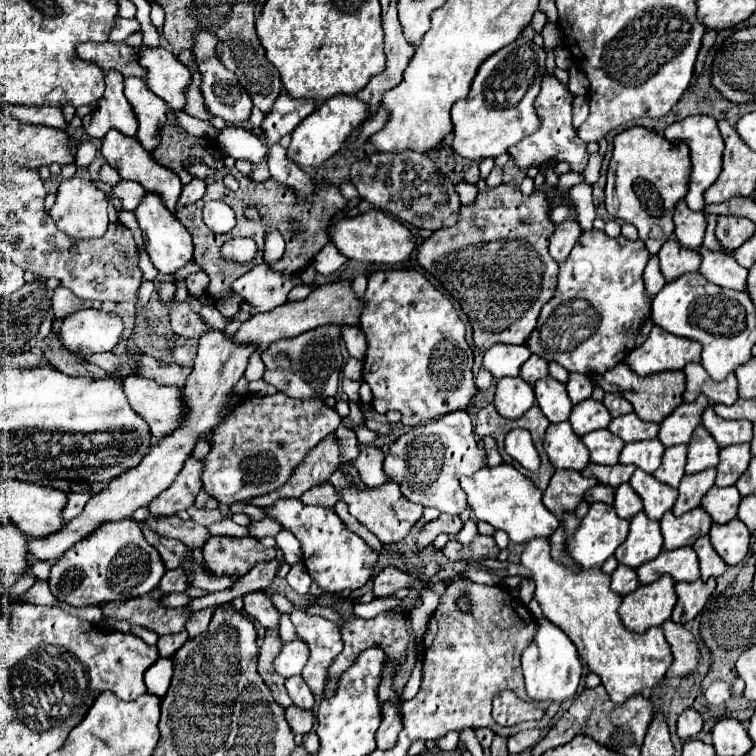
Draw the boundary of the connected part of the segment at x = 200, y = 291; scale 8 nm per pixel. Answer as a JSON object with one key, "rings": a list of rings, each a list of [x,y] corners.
{"rings":[[[199,270],[199,272],[193,272],[191,276],[187,276],[187,278],[185,278],[185,284],[187,284],[187,290],[189,290],[191,294],[203,296],[203,294],[205,294],[205,286],[209,284],[209,276],[207,276],[203,270]]]}

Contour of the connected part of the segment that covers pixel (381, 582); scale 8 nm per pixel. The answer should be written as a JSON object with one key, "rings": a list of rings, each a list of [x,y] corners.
{"rings":[[[389,565],[375,576],[373,584],[375,584],[373,594],[375,594],[377,598],[387,598],[387,596],[391,596],[395,590],[413,586],[415,582],[413,582],[413,578],[411,578],[407,572],[400,571],[393,565]]]}

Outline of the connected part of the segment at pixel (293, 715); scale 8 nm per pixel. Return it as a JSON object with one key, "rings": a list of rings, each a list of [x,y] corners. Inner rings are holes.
{"rings":[[[289,706],[285,710],[285,718],[295,734],[307,734],[313,728],[313,714],[311,710],[303,710],[299,706]]]}

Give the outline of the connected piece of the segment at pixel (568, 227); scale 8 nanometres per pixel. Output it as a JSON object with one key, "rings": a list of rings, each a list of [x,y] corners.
{"rings":[[[567,220],[563,224],[557,224],[557,230],[555,230],[555,236],[551,236],[551,242],[549,242],[549,254],[551,258],[561,264],[567,260],[569,252],[573,250],[573,246],[577,244],[581,236],[581,228],[577,224],[577,220]]]}

